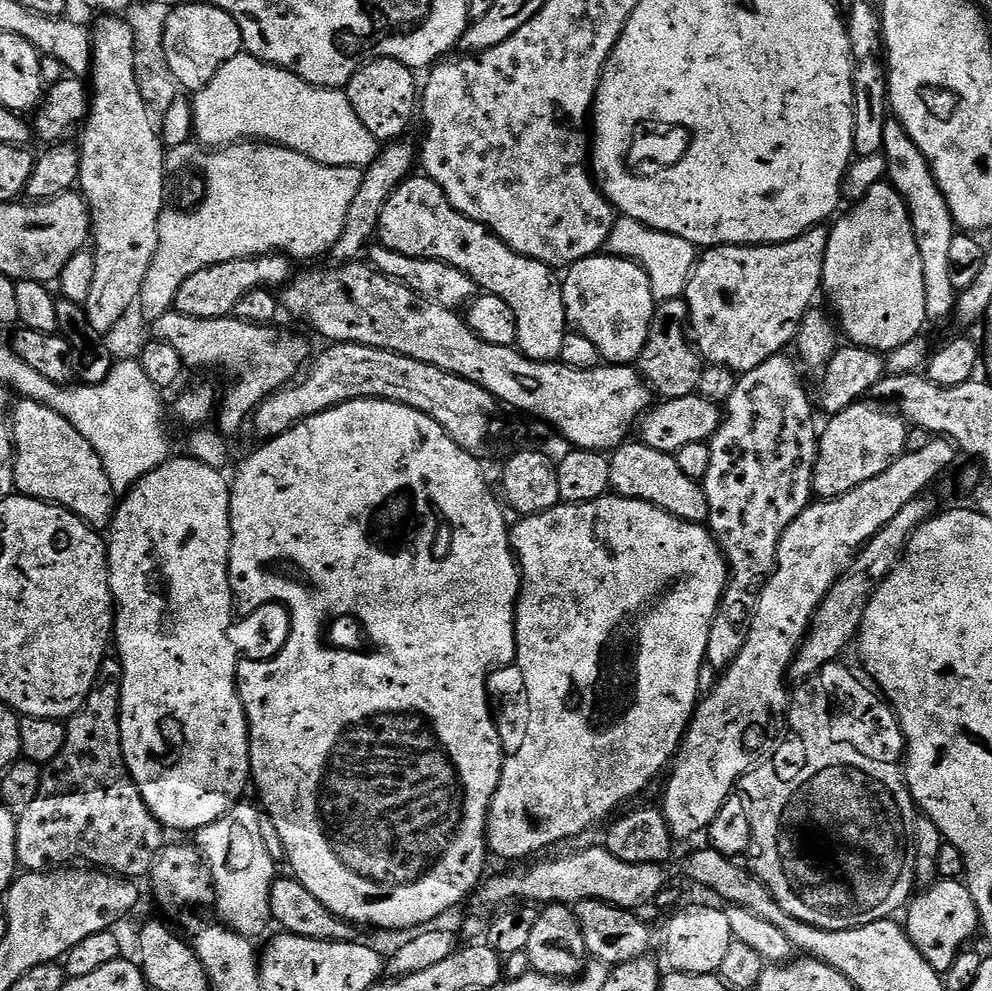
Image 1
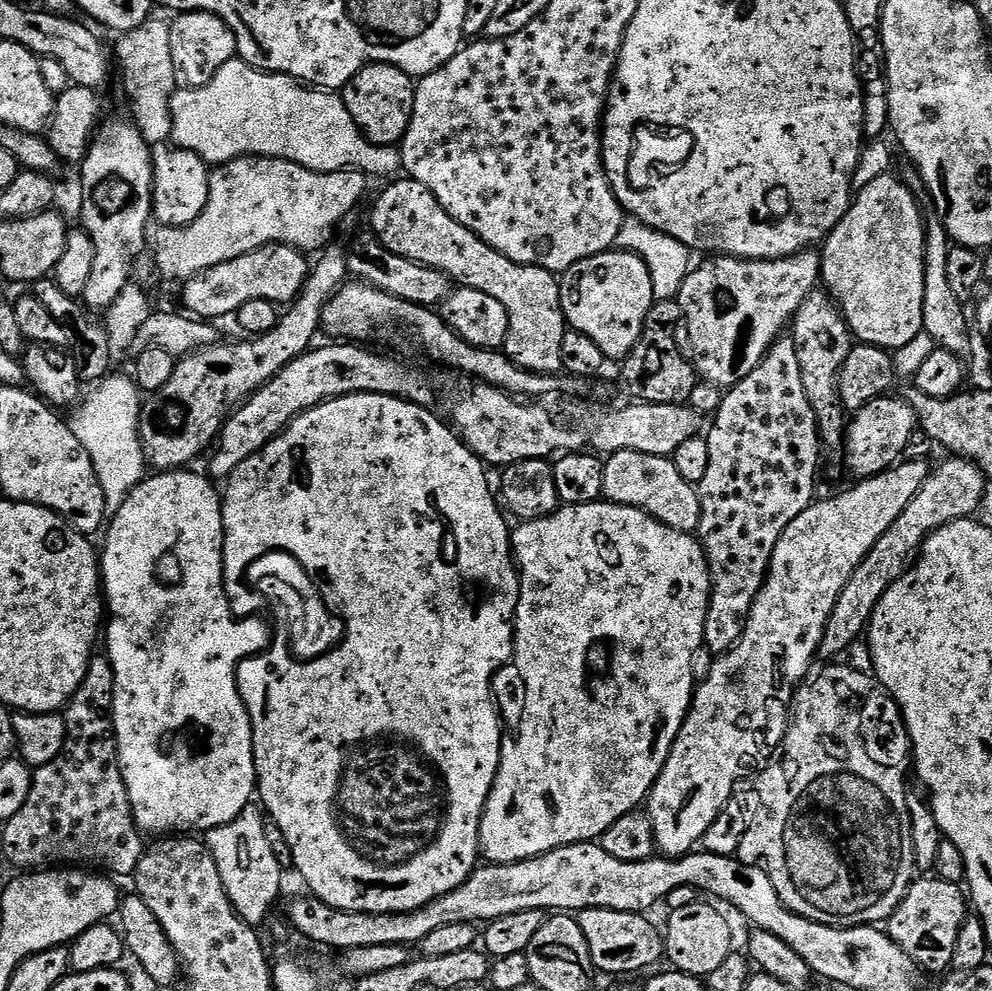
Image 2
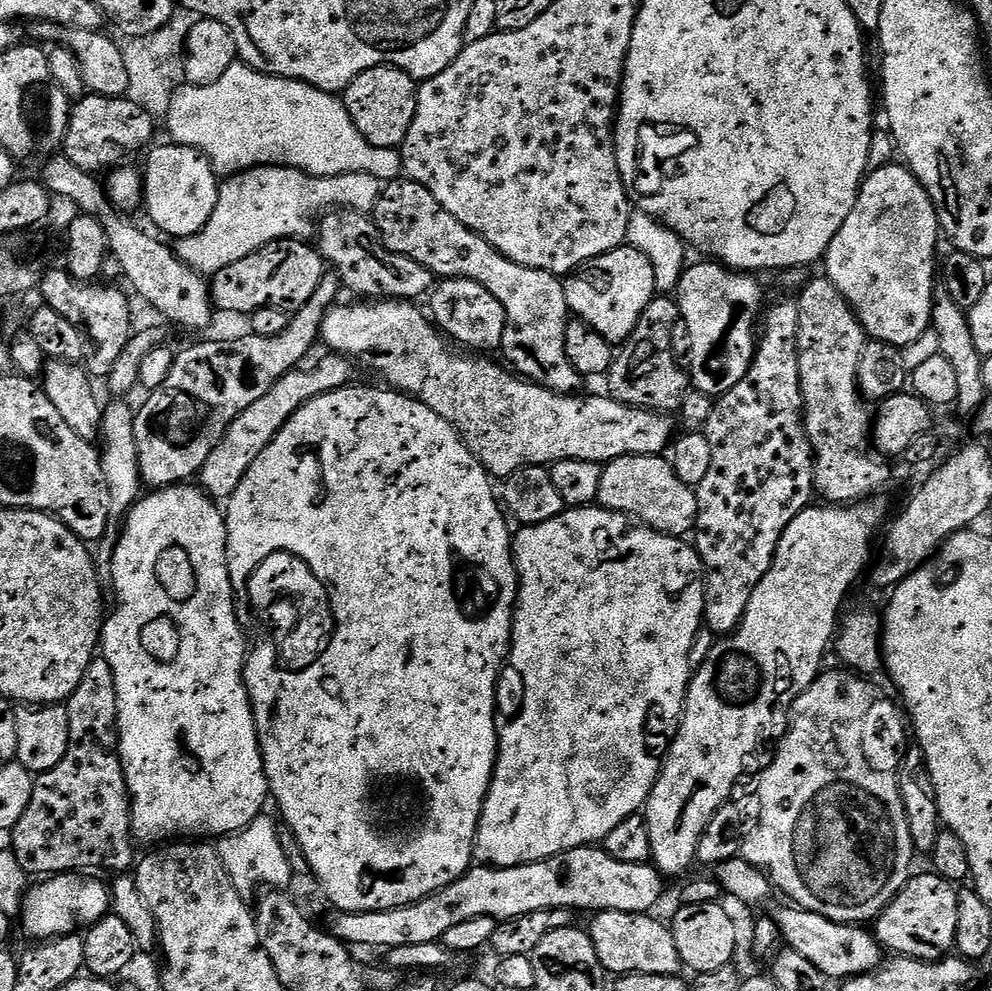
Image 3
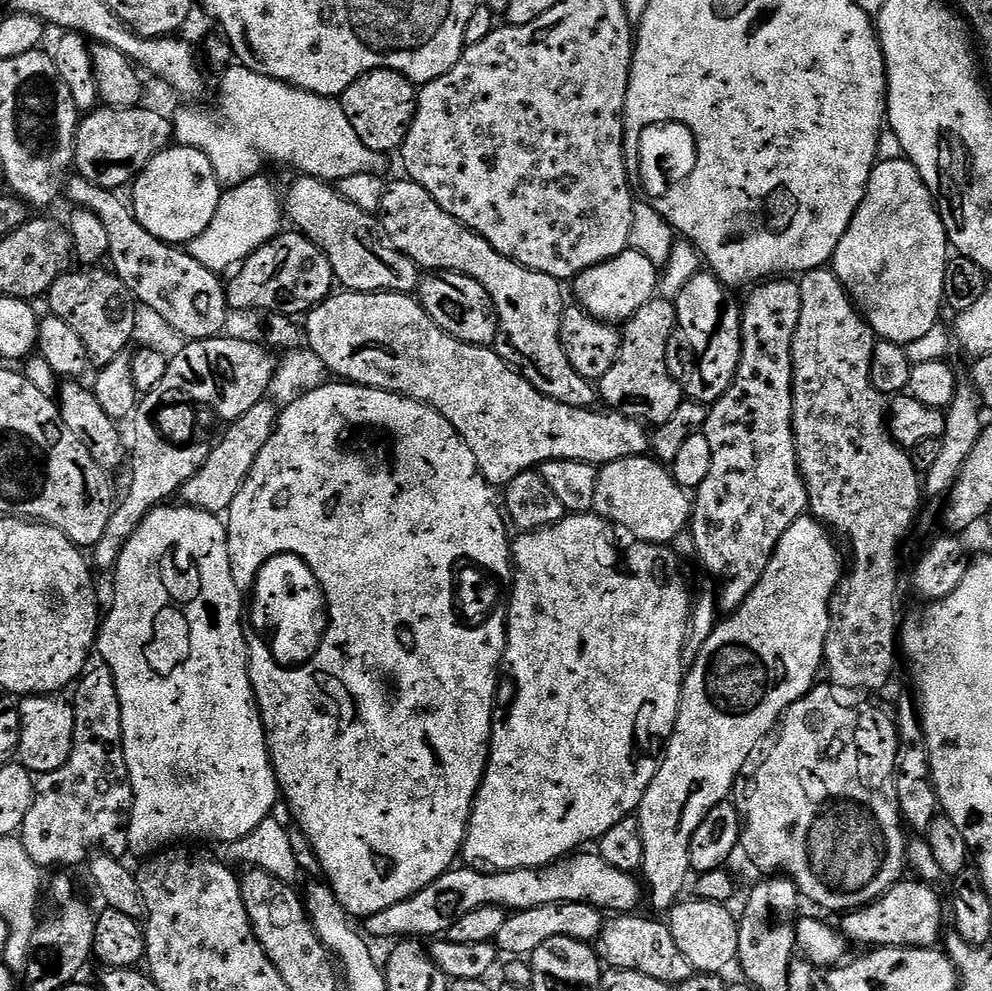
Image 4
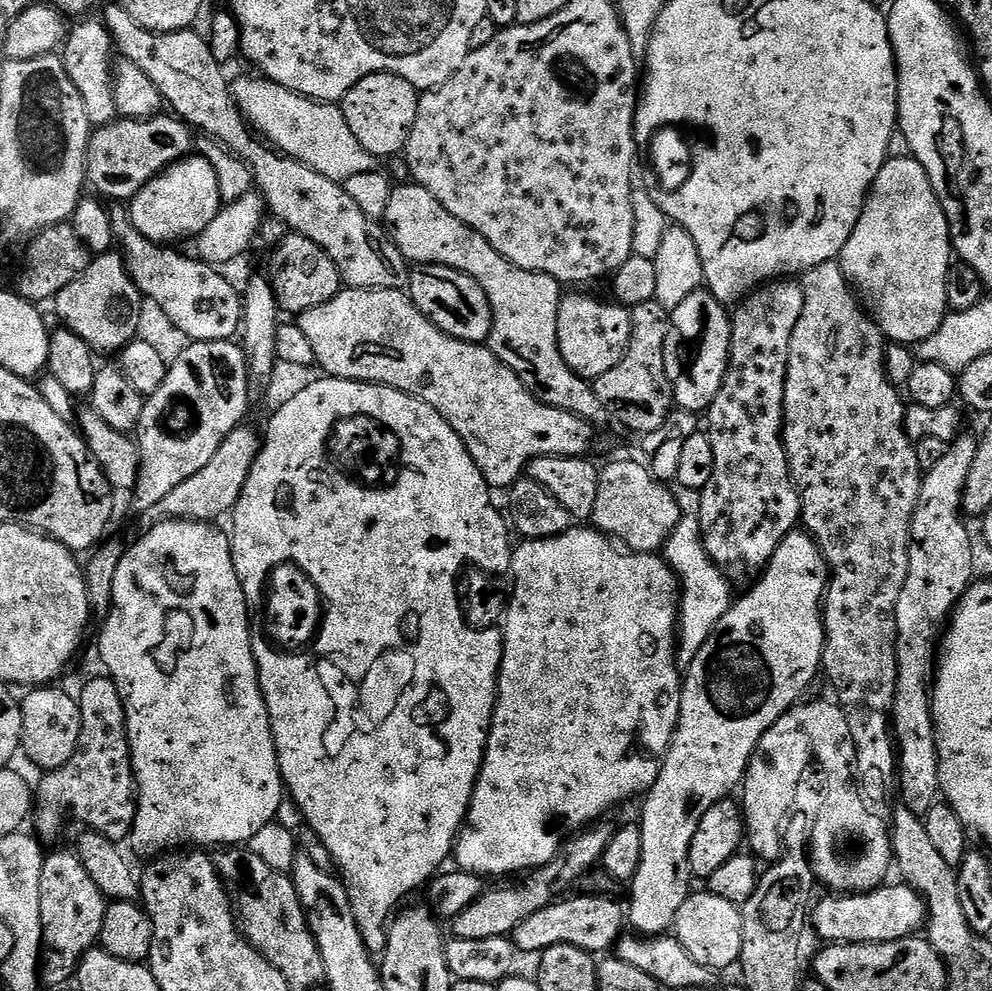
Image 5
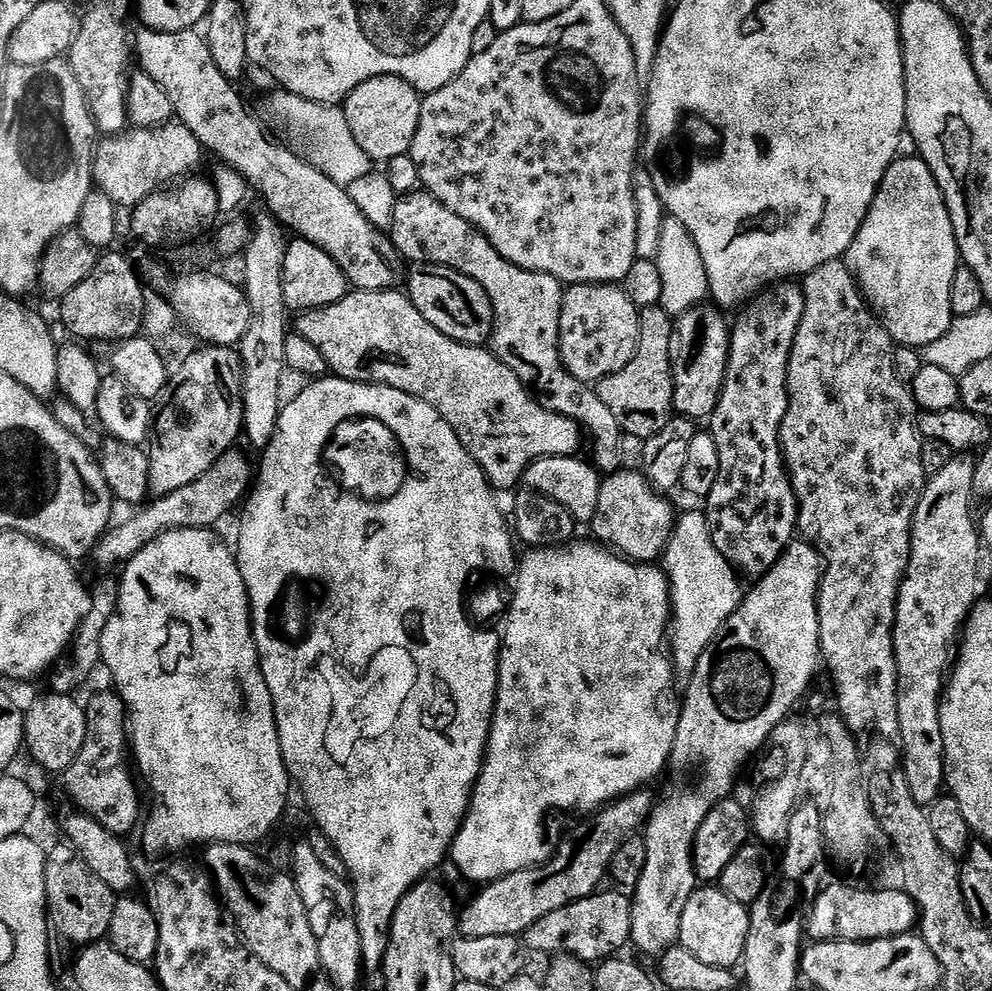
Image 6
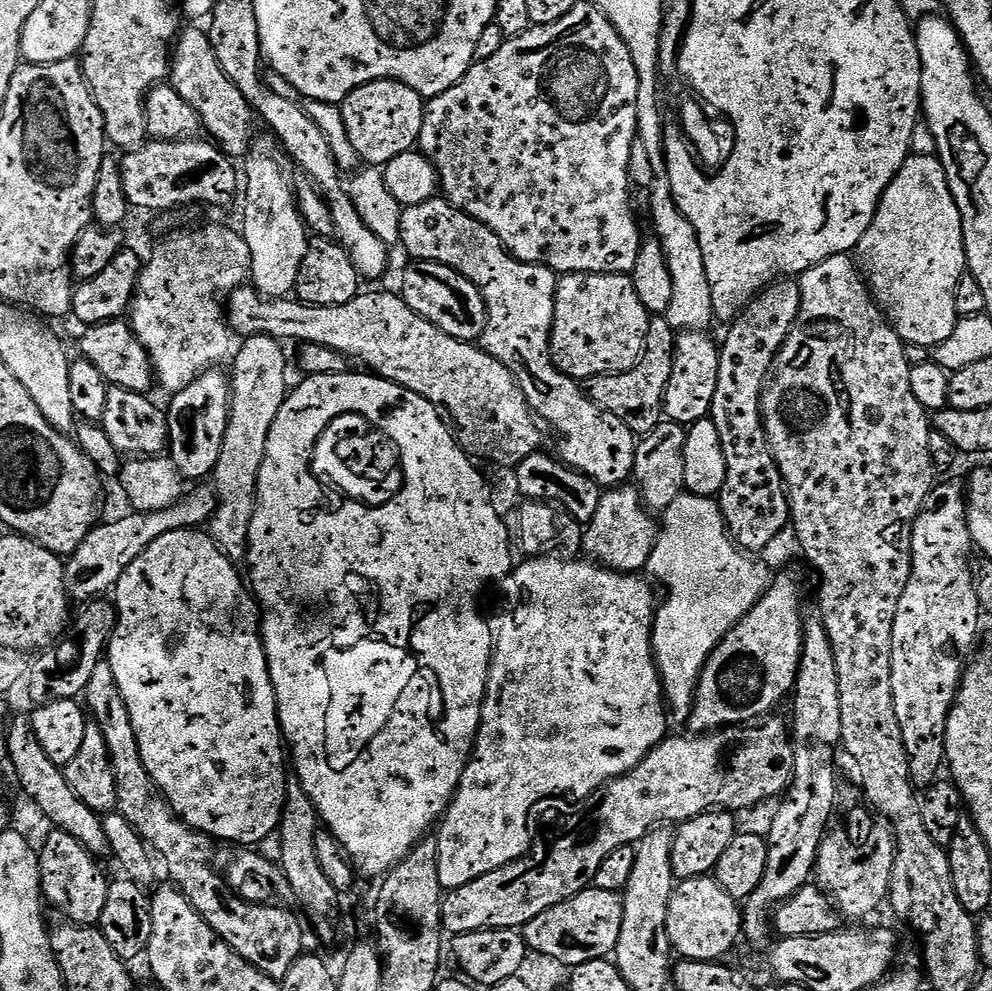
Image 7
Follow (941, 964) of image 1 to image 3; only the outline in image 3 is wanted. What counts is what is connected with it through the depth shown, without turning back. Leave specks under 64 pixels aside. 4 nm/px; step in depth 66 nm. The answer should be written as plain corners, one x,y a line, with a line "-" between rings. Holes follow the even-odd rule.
926,872
909,877
904,888
874,922
874,935
887,951
915,960
938,961
949,955
956,944
958,890
949,880
-
876,927
876,928
875,928

